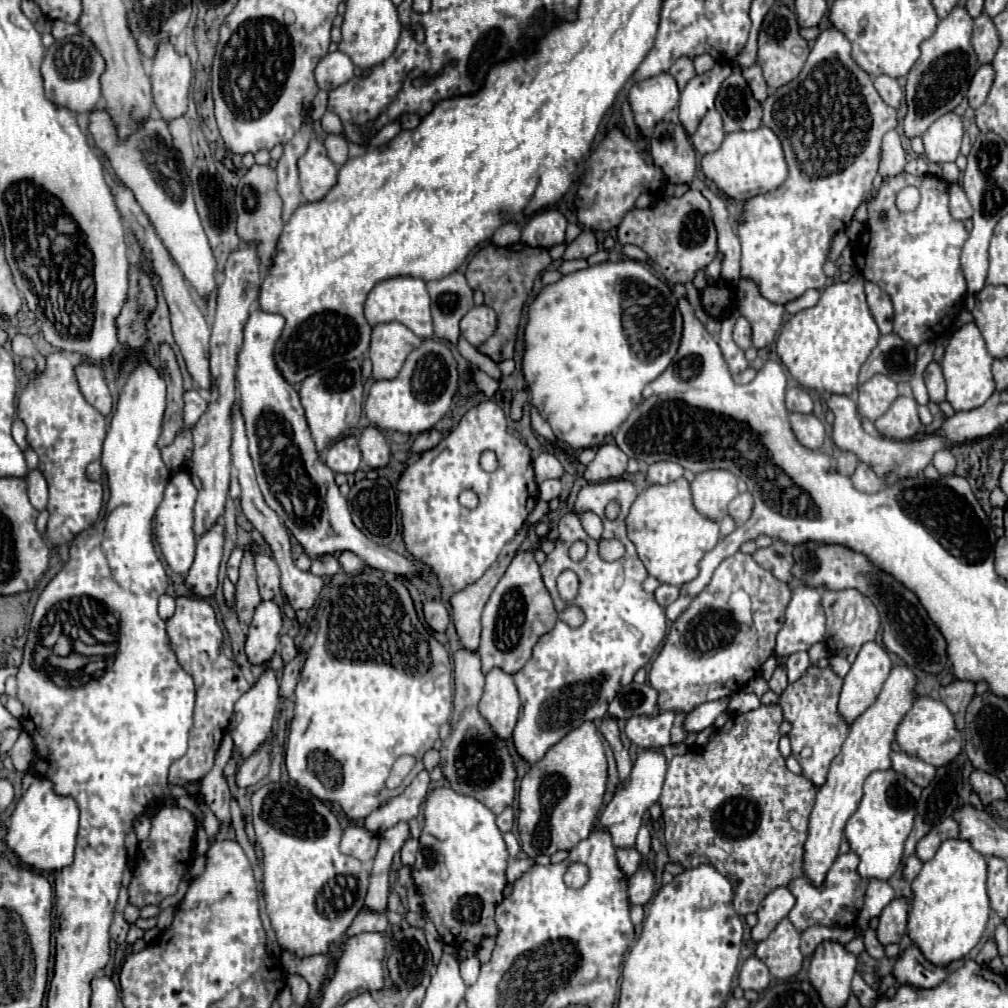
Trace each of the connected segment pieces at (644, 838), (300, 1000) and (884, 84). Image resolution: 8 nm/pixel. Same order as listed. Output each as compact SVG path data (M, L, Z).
M640 826L638 836L636 836L636 848L646 856L650 850L650 830L646 826Z
M290 974L290 976L286 978L286 984L288 984L288 988L292 990L294 1002L296 1002L298 1006L302 1006L302 1004L306 1002L306 998L308 998L308 982L304 982L304 978L298 976L298 974Z
M876 76L874 78L874 86L876 86L878 94L884 98L884 102L888 102L888 106L894 106L894 108L900 106L902 88L900 88L900 84L894 78L890 78L890 76Z

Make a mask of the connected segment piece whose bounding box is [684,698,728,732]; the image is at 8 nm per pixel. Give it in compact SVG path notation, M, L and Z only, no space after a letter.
M720 698L720 700L712 700L712 702L706 702L702 706L698 706L696 710L692 710L686 720L684 720L684 726L686 730L692 730L692 732L700 732L708 726L714 724L714 720L726 712L728 708L728 698Z

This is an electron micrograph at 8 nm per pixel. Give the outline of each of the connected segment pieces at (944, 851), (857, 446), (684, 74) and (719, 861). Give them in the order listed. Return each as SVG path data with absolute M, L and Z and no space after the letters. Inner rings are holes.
M948 838L912 882L908 936L932 964L948 966L964 958L980 942L990 914L986 876L986 858L976 852L970 842Z
M830 396L828 400L828 408L834 412L836 420L834 420L834 444L840 450L848 450L852 454L856 454L856 458L864 464L868 464L876 476L880 478L888 478L890 474L894 474L898 480L904 478L912 478L916 474L920 474L932 460L936 450L944 450L948 448L948 442L940 436L924 436L920 442L914 440L890 440L890 438L882 438L882 436L870 436L868 432L864 432L858 412L856 412L856 404L848 398L848 396Z
M678 58L678 60L672 64L670 74L674 76L674 80L676 80L676 84L678 84L678 88L680 88L680 90L684 90L684 86L688 84L688 80L696 76L694 66L692 66L692 60L690 60L690 58Z
M778 704L760 706L742 716L730 716L730 720L716 732L710 744L694 746L684 756L672 758L660 796L670 862L682 864L684 868L696 868L700 864L712 862L724 876L730 878L732 884L738 882L732 906L740 916L756 912L760 902L774 888L786 886L790 880L804 876L804 838L808 832L808 814L812 812L816 788L804 776L792 774L786 768L784 756L778 750L782 720L784 716ZM746 774L774 774L780 780L780 790L748 790L746 780L734 778ZM726 846L732 846L730 854L726 854Z

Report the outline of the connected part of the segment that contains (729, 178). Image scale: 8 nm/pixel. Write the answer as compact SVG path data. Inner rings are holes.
M760 126L752 132L740 130L726 134L722 146L716 152L704 154L702 172L723 194L734 200L748 200L752 196L766 194L778 188L788 176L780 140L776 134L772 134L772 130L768 130L768 126Z

